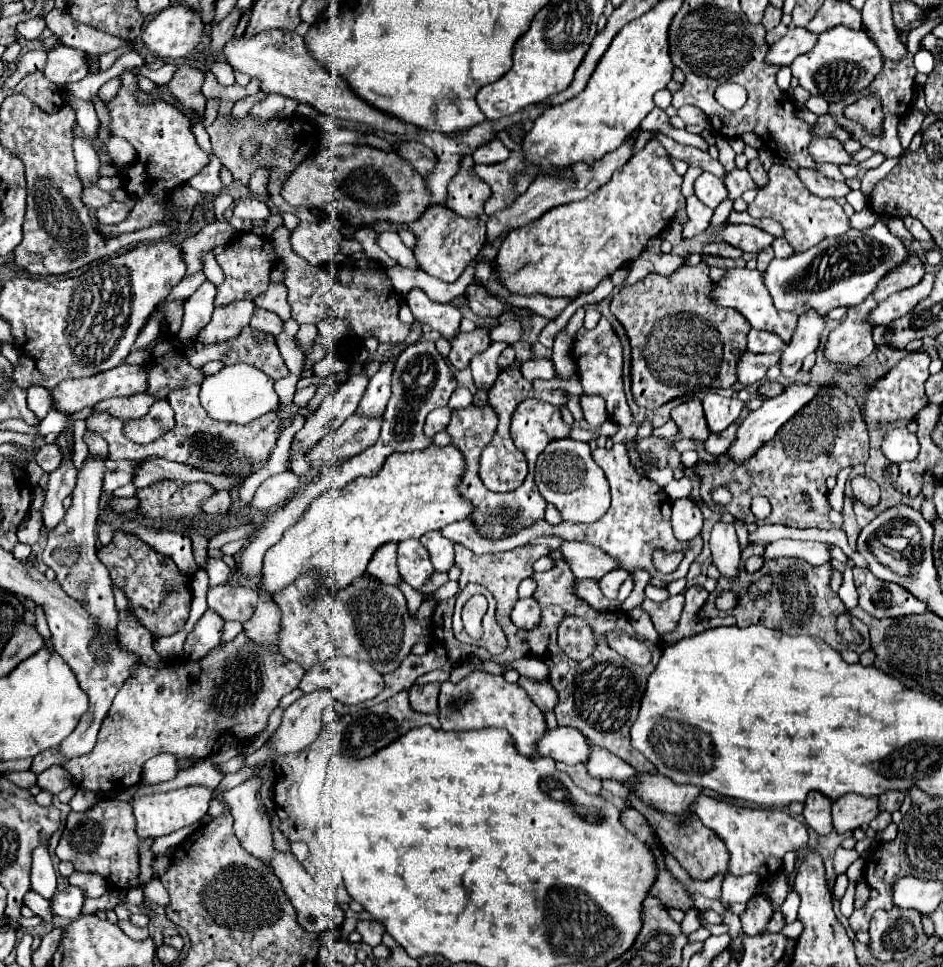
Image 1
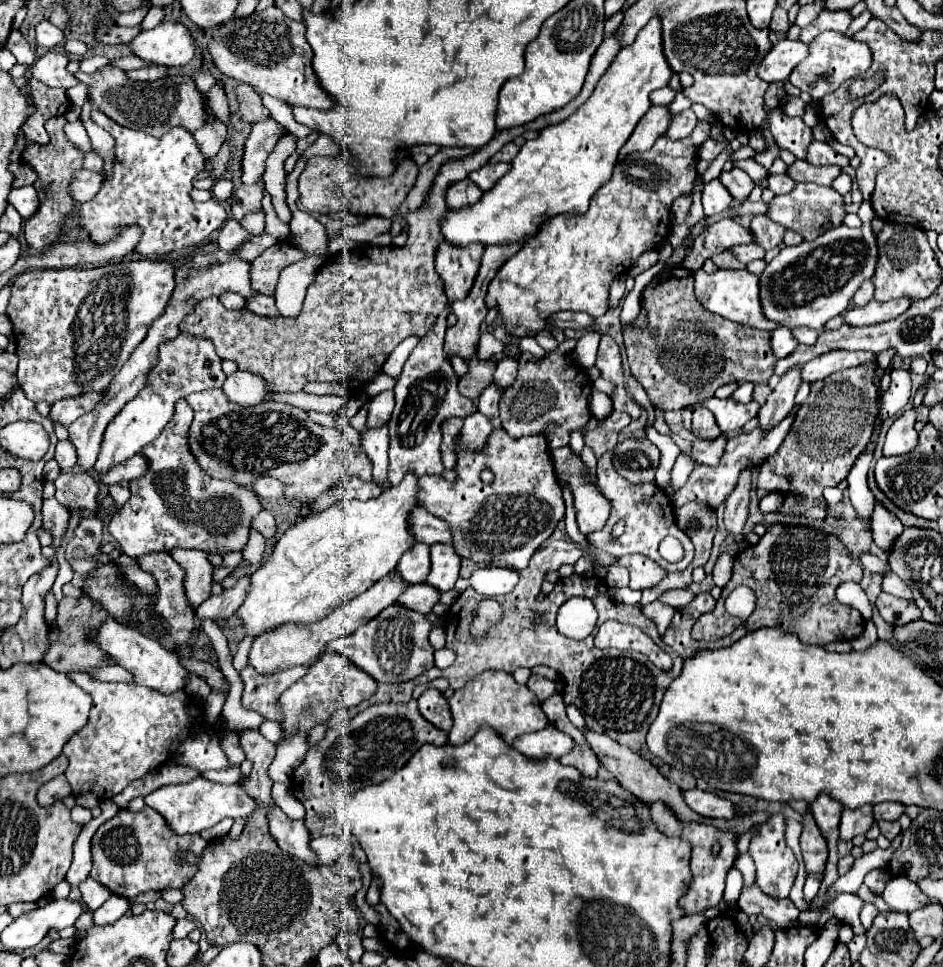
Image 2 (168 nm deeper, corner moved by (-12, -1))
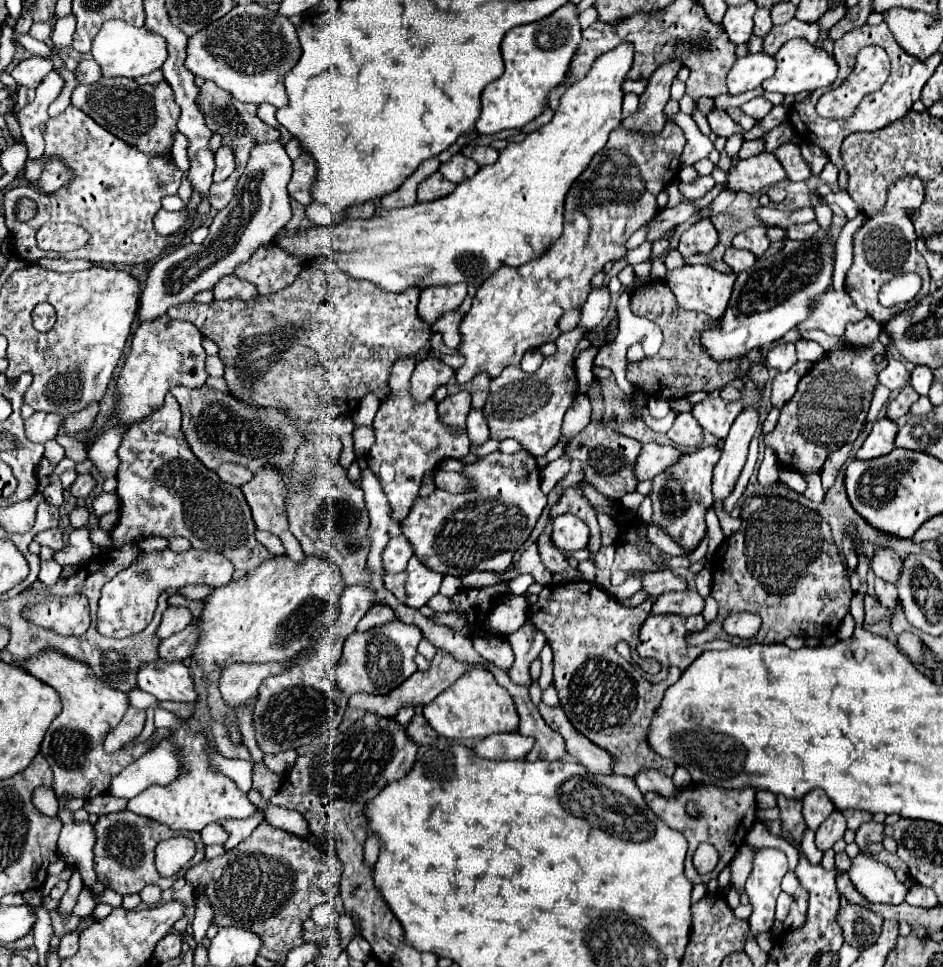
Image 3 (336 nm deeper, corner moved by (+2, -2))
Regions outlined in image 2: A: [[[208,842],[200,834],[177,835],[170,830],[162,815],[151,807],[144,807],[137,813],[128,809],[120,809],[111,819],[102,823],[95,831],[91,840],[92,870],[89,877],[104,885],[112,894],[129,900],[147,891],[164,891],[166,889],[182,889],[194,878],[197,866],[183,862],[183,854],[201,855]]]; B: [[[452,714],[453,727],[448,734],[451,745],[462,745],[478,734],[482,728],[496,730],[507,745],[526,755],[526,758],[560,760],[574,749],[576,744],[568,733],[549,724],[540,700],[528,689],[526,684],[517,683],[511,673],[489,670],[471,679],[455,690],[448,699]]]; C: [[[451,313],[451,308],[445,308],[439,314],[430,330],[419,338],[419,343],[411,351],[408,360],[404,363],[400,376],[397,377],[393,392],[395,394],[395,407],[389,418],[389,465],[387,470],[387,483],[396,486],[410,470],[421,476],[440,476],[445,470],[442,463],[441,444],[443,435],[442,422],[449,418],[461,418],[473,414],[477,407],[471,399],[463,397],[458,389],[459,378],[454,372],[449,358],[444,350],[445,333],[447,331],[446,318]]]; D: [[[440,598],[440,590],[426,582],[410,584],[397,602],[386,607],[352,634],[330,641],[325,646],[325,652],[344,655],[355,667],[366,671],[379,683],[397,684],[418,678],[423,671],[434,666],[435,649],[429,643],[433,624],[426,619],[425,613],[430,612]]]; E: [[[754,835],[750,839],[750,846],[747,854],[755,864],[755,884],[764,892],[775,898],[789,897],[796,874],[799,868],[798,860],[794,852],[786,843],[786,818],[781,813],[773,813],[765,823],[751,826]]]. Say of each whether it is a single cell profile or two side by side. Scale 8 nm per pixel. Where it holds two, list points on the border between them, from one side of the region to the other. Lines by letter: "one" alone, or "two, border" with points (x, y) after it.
A: one
B: two, border (549, 724), (534, 732), (520, 734), (511, 744)
C: one
D: two, border (396, 602), (400, 602), (424, 614)
E: one

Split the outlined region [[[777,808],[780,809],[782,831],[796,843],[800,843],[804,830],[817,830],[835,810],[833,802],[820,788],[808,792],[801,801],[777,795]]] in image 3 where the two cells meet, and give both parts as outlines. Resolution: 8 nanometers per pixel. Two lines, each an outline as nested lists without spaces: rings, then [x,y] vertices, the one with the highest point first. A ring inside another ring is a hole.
[[[820,788],[808,792],[808,795],[804,796],[801,802],[803,802],[802,815],[806,827],[812,831],[817,830],[828,815],[835,810],[833,802]]]
[[[777,795],[777,808],[780,809],[782,831],[789,834],[794,842],[800,843],[804,830],[807,829],[802,815],[803,802]]]

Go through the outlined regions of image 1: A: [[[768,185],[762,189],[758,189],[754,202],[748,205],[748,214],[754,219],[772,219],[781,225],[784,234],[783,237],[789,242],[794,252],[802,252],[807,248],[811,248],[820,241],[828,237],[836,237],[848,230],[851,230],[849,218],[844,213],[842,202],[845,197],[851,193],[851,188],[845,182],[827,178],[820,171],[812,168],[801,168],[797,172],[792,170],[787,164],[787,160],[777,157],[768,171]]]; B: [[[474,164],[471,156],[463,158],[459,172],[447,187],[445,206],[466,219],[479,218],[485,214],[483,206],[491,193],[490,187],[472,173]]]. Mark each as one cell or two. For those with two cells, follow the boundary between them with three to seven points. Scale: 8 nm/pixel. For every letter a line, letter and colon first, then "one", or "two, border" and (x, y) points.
A: two, border (796, 172), (797, 177), (812, 193), (820, 197), (835, 198), (839, 201)
B: one

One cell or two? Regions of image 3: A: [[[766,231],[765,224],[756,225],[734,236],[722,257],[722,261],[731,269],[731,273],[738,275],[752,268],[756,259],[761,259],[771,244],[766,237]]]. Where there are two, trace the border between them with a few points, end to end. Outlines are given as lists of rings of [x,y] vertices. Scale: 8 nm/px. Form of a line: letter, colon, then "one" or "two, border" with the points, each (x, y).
A: two, border (730, 245), (736, 248), (747, 249), (756, 258)

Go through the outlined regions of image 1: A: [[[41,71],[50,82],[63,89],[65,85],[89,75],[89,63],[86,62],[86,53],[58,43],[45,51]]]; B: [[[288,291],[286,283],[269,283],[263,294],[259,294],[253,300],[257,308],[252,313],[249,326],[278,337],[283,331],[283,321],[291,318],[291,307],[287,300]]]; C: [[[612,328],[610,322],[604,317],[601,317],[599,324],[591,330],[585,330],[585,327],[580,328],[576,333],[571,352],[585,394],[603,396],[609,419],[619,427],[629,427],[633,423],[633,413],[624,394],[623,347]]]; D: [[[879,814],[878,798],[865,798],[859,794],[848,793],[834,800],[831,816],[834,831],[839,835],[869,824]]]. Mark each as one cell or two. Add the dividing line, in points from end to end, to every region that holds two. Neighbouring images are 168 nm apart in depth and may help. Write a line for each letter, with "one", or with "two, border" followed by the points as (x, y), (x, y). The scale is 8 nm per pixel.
A: one
B: two, border (257, 307), (274, 311), (283, 320)
C: one
D: one

